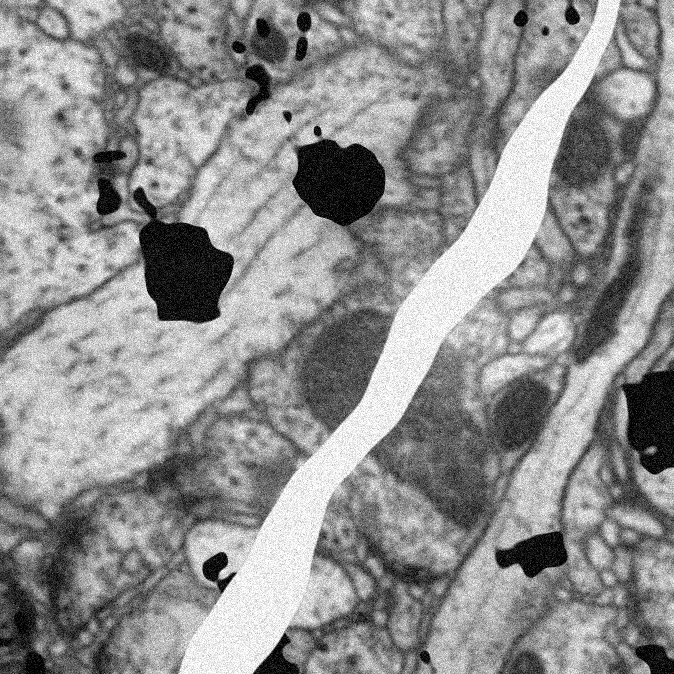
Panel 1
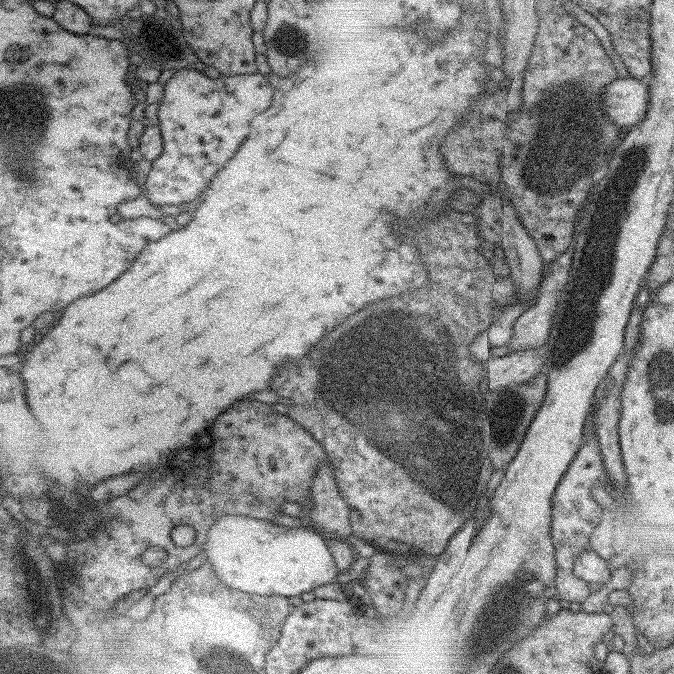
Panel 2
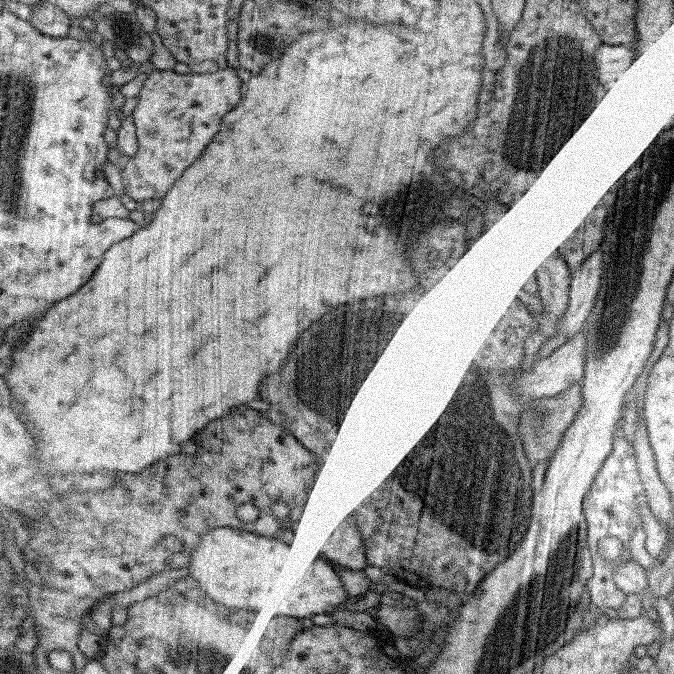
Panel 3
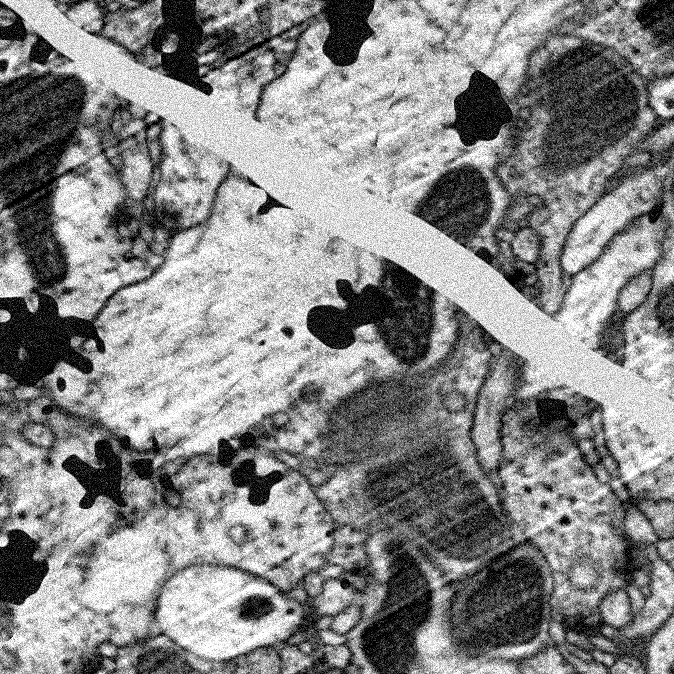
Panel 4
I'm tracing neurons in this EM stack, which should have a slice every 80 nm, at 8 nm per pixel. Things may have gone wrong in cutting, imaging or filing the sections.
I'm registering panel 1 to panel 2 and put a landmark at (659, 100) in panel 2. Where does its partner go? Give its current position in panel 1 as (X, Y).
(673, 91)

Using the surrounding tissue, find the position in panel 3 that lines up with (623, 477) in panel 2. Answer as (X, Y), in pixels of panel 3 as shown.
(653, 482)

